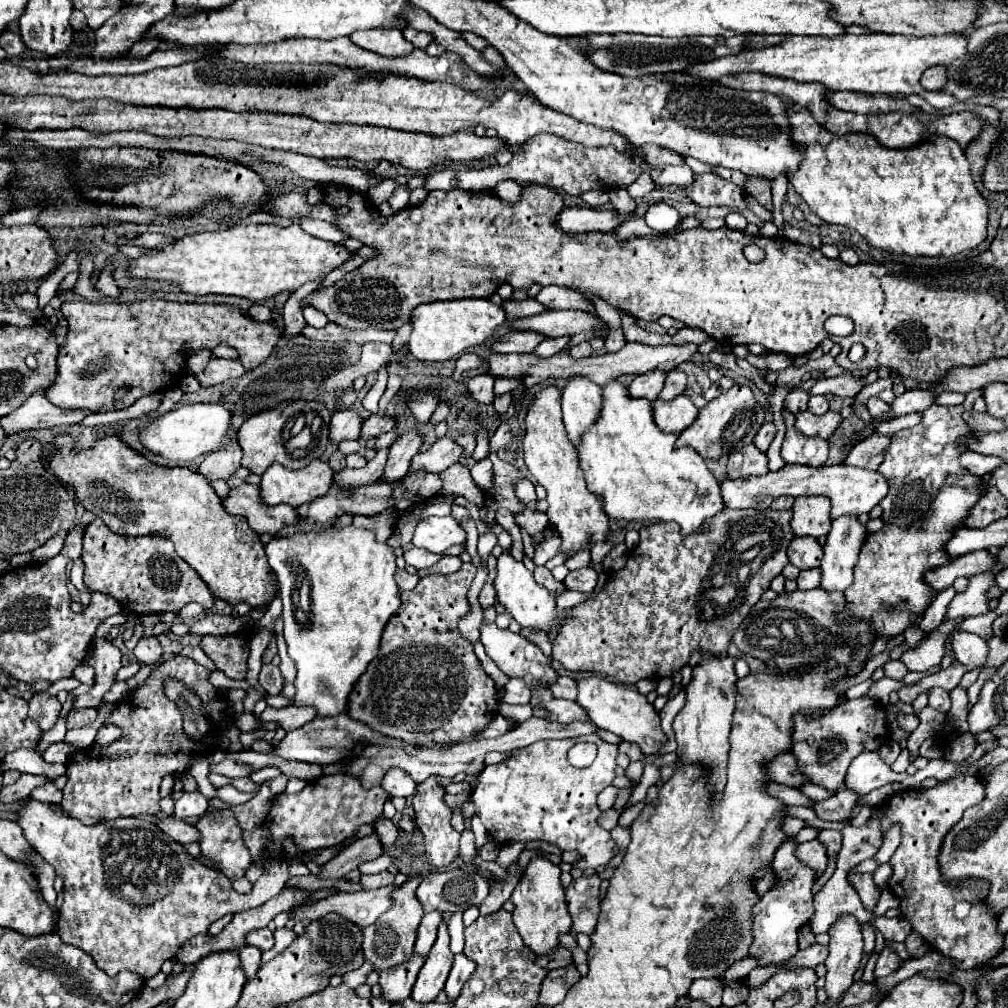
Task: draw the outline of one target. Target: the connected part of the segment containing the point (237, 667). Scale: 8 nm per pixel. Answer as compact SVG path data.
M249 633L223 637L205 635L201 641L201 649L229 679L245 679L249 651L245 651L241 643L249 643Z

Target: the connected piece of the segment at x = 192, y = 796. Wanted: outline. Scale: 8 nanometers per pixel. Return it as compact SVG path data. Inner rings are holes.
M199 791L183 793L175 801L173 815L175 817L181 817L181 819L197 819L197 817L201 817L207 811L207 807L209 807L209 801Z

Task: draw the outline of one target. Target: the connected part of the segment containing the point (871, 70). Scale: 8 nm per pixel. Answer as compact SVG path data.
M869 33L869 35L841 35L841 39L809 39L809 37L793 37L783 39L781 43L755 49L741 51L737 55L727 55L713 59L709 63L697 63L687 67L685 73L719 81L725 75L737 73L763 73L773 77L795 79L799 83L821 83L831 91L861 91L861 93L887 93L887 95L921 95L937 110L951 107L956 103L951 95L943 92L930 92L923 89L919 79L921 73L933 65L949 65L953 59L965 55L965 35L941 35L941 37L911 37L911 35L887 35L887 33Z

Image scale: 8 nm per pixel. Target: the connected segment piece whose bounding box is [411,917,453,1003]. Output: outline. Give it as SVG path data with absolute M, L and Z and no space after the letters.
M443 917L441 925L439 925L437 941L435 941L431 953L425 957L425 965L421 967L421 971L417 975L411 997L419 1003L435 1001L435 997L439 995L439 991L443 989L443 985L447 981L451 965L453 965L453 953L449 949L449 933L447 933L445 917Z

